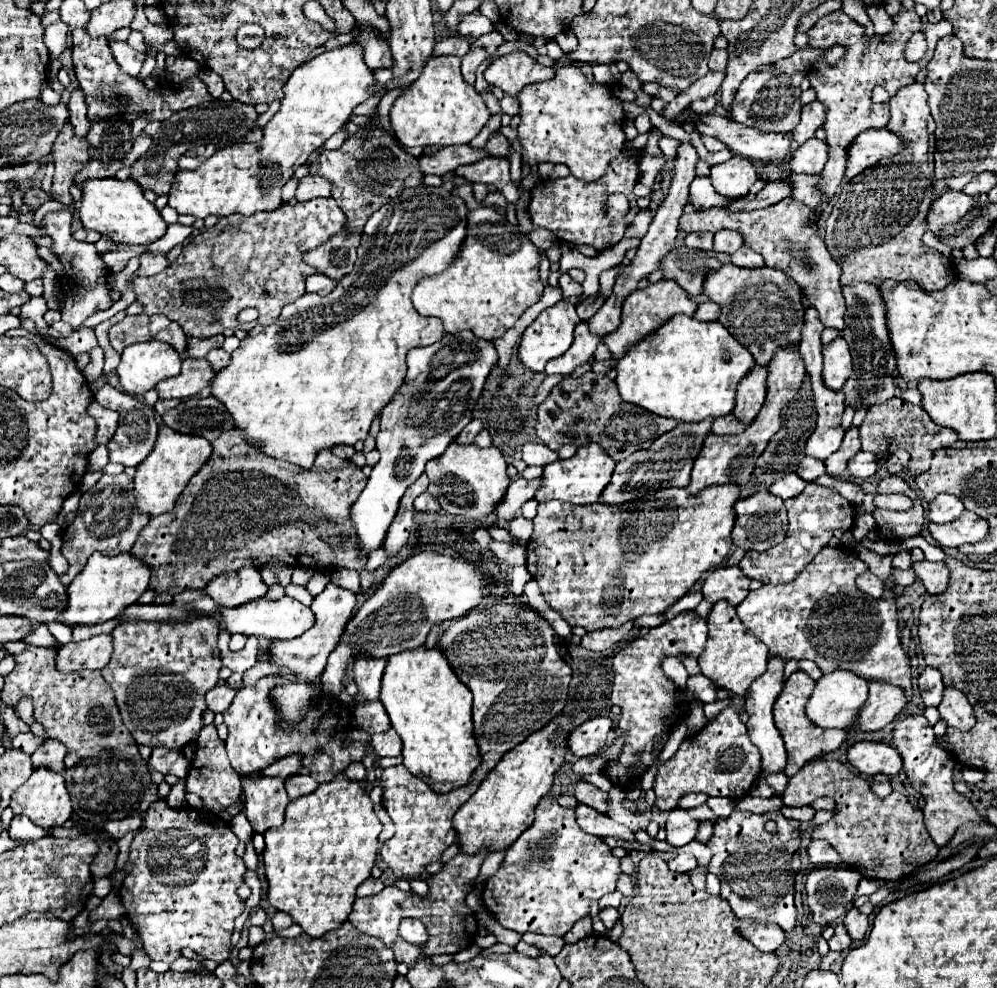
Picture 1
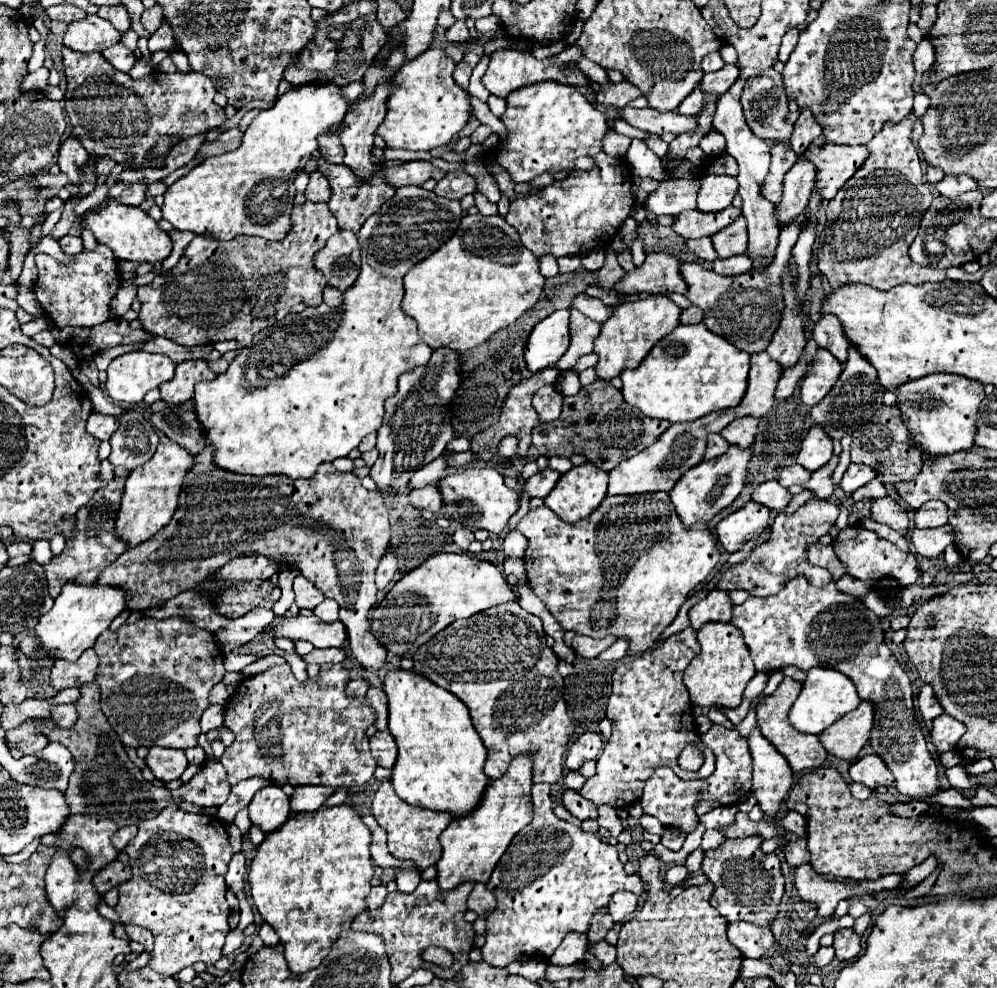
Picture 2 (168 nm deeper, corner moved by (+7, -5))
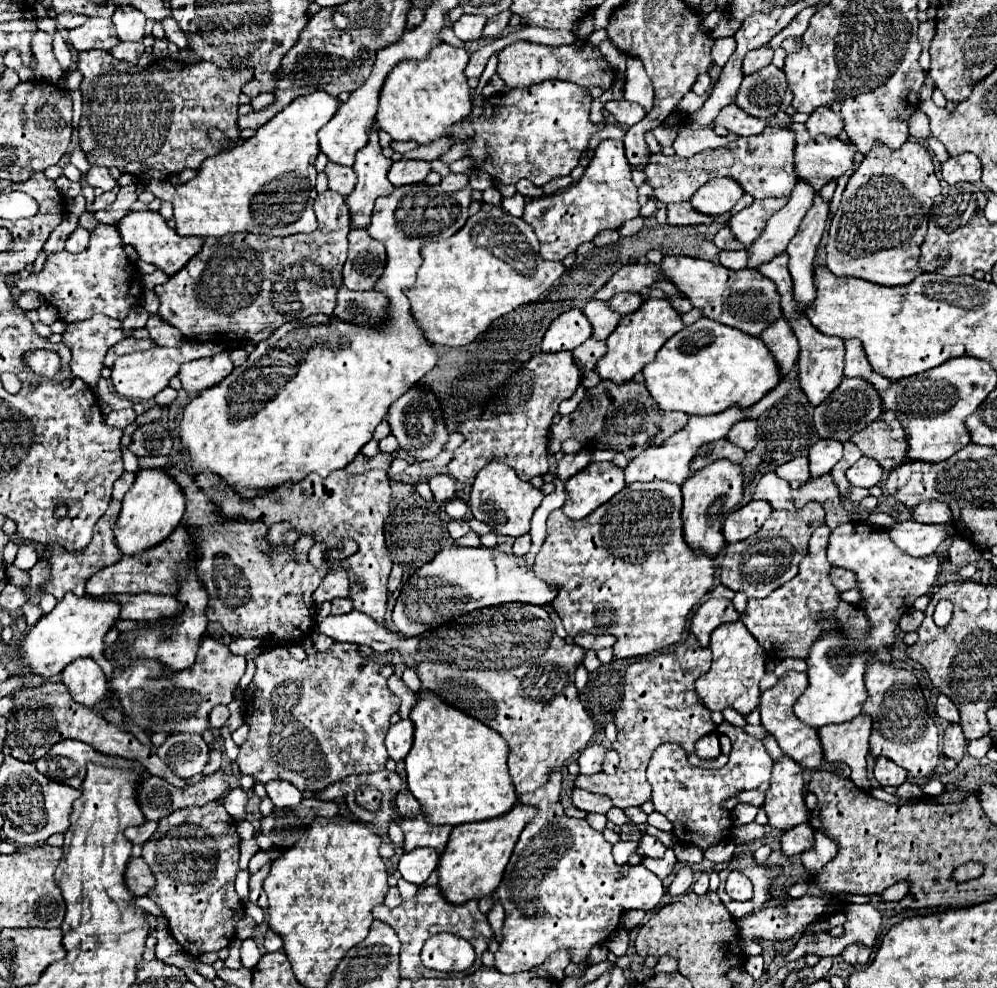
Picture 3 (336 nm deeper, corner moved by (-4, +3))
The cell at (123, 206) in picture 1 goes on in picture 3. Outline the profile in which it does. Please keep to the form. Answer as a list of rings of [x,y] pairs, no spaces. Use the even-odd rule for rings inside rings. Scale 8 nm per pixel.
[[[135,211],[135,213],[125,215],[117,223],[117,231],[119,231],[121,239],[137,251],[139,259],[153,263],[157,269],[161,269],[169,277],[179,273],[191,261],[191,257],[195,257],[203,247],[203,239],[195,239],[195,237],[187,239],[187,237],[175,235],[175,229],[171,229],[165,223],[165,219],[159,213],[153,213],[153,211]]]

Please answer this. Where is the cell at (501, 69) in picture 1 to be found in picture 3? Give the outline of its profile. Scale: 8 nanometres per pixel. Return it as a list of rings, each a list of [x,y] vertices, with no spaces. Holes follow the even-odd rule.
[[[517,41],[509,47],[505,47],[499,55],[499,67],[497,73],[505,81],[507,87],[531,87],[535,83],[543,83],[549,79],[561,79],[561,81],[573,81],[585,89],[589,87],[601,87],[603,91],[611,89],[615,83],[615,71],[613,67],[603,59],[601,51],[585,41],[579,41],[577,45],[539,45],[529,41]]]

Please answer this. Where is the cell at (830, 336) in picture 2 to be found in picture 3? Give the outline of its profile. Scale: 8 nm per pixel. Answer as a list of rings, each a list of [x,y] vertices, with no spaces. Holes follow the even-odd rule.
[[[847,339],[845,351],[847,351],[845,353],[845,377],[861,377],[867,383],[871,383],[877,391],[885,391],[891,385],[889,379],[871,371],[871,365],[867,363],[867,357],[863,355],[863,347],[857,339]]]

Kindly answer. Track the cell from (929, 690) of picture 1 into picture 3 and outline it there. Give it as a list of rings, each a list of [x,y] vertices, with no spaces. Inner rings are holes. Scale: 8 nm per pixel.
[[[939,695],[937,699],[937,715],[949,723],[959,723],[959,711],[953,705],[953,701],[945,695]]]

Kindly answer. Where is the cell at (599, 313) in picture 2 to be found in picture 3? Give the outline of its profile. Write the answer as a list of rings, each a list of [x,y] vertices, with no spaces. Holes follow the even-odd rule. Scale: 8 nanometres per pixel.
[[[623,293],[623,295],[615,295],[615,299],[611,299],[609,303],[613,311],[617,311],[619,315],[629,315],[641,307],[643,297],[639,293]]]

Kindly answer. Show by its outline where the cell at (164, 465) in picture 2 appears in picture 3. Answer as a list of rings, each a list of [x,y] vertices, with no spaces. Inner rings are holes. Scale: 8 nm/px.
[[[143,469],[137,473],[135,485],[127,491],[123,499],[121,513],[113,527],[115,545],[123,555],[139,555],[165,541],[175,531],[181,517],[183,517],[183,495],[179,495],[175,481],[167,479],[163,471]]]

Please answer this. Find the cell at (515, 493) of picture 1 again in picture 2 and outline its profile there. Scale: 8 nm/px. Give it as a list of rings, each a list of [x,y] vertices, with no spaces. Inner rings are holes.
[[[546,467],[542,473],[536,473],[536,475],[532,475],[530,479],[524,481],[524,491],[530,497],[546,497],[552,491],[552,487],[556,485],[558,477],[560,477],[560,473]]]

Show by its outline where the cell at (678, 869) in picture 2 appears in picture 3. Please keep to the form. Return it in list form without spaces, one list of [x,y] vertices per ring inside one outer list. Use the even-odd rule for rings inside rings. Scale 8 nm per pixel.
[[[681,867],[681,869],[677,871],[673,883],[669,885],[669,895],[671,895],[671,897],[679,897],[679,895],[687,893],[693,883],[695,883],[695,873],[691,871],[691,867]]]

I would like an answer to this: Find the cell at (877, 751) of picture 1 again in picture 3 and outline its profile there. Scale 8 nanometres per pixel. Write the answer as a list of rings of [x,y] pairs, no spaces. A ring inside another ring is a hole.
[[[879,757],[875,763],[875,779],[883,787],[899,787],[907,779],[907,771],[899,765],[895,765],[887,757]]]

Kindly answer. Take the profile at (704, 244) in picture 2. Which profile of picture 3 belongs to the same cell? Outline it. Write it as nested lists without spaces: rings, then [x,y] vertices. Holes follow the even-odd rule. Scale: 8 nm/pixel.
[[[723,227],[723,229],[715,235],[715,245],[717,245],[719,249],[745,249],[745,245],[735,239],[735,235],[729,231],[729,227]]]

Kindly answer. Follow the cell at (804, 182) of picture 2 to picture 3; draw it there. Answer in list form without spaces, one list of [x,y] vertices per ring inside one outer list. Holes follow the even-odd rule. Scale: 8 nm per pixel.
[[[799,181],[795,185],[793,193],[789,195],[789,203],[769,219],[759,239],[747,247],[747,269],[759,269],[763,263],[769,263],[773,257],[781,255],[787,249],[787,243],[793,239],[801,225],[801,219],[811,207],[813,197],[815,191],[811,191],[807,183]]]

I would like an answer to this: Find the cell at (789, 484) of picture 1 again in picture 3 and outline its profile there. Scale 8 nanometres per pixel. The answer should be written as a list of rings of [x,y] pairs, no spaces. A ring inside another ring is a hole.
[[[775,471],[765,473],[753,493],[753,499],[763,499],[767,501],[773,509],[783,509],[783,511],[793,511],[793,503],[791,503],[791,487],[787,481],[779,479]]]

